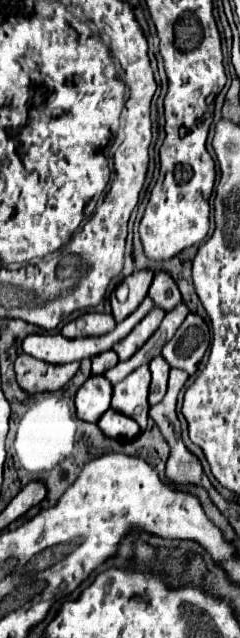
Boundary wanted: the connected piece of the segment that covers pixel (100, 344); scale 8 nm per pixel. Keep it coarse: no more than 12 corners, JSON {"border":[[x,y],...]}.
{"border":[[149,296],[129,318],[97,338],[27,336],[23,352],[67,364],[111,350],[153,308]]}

